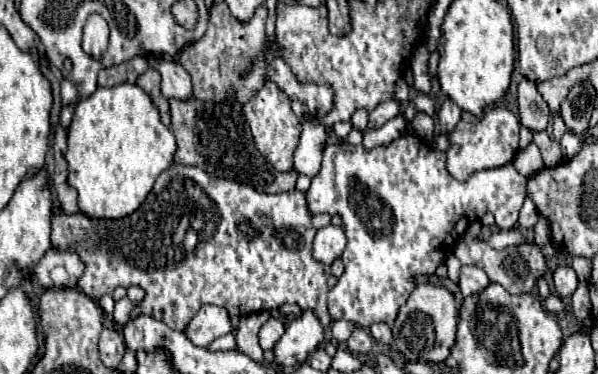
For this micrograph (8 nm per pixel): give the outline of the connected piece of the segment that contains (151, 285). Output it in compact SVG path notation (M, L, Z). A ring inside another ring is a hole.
M172 164L166 172L162 172L158 176L158 180L156 180L152 192L148 194L148 198L144 200L144 204L136 212L132 212L130 216L124 216L124 218L118 218L118 220L110 220L110 218L88 218L82 212L66 214L60 206L56 206L52 210L52 236L50 236L50 242L52 242L52 248L56 248L56 250L68 250L68 252L76 252L80 256L80 260L84 264L84 272L82 272L82 276L78 280L78 286L92 300L98 300L104 294L112 294L114 288L118 288L118 286L122 286L122 288L130 288L130 286L144 288L146 296L132 310L129 320L141 314L146 314L146 316L154 316L156 320L164 322L172 330L184 332L186 324L192 320L192 316L196 316L196 312L204 304L224 306L224 308L228 308L230 316L236 316L236 318L242 318L242 316L248 316L248 314L254 314L254 312L262 312L262 310L268 312L268 310L278 308L282 304L298 304L302 310L312 310L318 316L320 324L326 328L332 322L332 318L328 314L328 308L326 308L326 294L328 294L326 280L330 276L330 266L320 264L320 262L316 262L312 258L312 240L314 240L314 234L316 234L316 228L312 226L312 216L308 216L308 202L306 202L304 192L292 190L292 192L282 192L282 194L264 194L264 192L256 192L252 186L238 184L234 180L224 180L224 178L208 176L200 168Z

